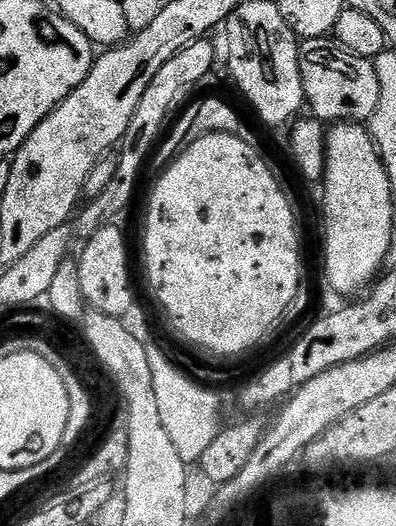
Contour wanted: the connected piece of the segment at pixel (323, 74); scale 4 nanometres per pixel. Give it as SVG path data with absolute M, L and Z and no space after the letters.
M329 38L301 40L299 44L299 74L303 78L303 90L308 111L322 122L334 124L365 124L379 106L379 74L375 74L373 61L351 54L346 48Z

